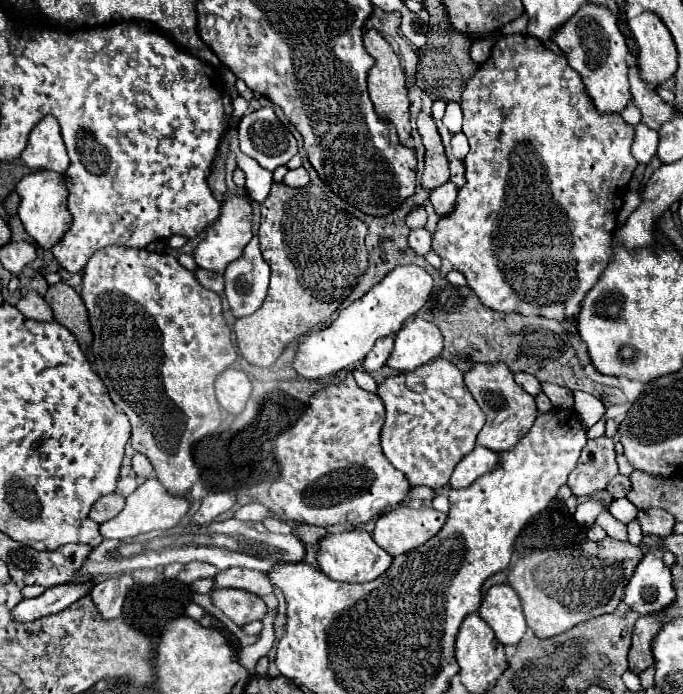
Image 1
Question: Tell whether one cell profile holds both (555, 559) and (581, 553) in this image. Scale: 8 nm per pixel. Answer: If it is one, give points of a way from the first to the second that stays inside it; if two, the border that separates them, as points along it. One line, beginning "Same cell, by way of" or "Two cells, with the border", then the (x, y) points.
Same cell, by way of (569, 559)

